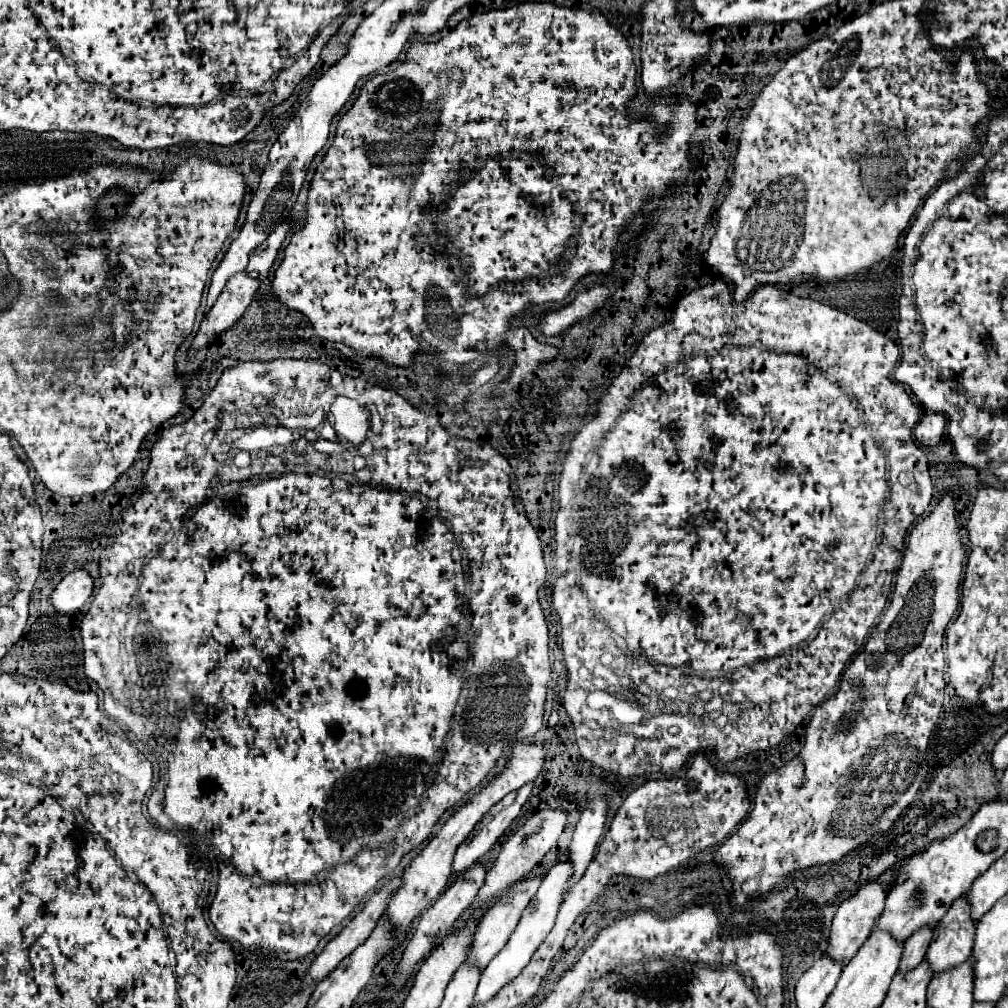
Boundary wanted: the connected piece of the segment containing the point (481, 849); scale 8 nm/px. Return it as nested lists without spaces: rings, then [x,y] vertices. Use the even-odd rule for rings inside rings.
[[[533,782],[525,784],[523,788],[507,794],[501,802],[497,802],[481,820],[475,824],[473,832],[467,836],[467,840],[457,848],[453,858],[453,874],[463,874],[467,868],[471,868],[483,854],[487,854],[503,836],[503,832],[511,826],[511,822],[519,816],[523,804],[527,802],[531,794]]]

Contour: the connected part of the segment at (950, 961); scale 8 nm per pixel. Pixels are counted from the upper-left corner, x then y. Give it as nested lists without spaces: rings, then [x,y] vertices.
[[[959,898],[955,906],[945,914],[943,922],[939,922],[933,942],[927,948],[927,964],[933,974],[949,972],[963,962],[967,962],[971,954],[971,938],[975,936],[975,924],[967,914],[967,900]]]

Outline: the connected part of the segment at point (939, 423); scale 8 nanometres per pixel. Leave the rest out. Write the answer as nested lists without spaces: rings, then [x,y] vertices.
[[[925,414],[915,428],[915,438],[925,446],[935,446],[943,440],[945,424],[943,414]]]

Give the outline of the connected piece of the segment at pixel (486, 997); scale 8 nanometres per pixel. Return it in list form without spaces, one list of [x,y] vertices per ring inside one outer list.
[[[561,862],[557,866],[553,866],[549,870],[549,874],[543,878],[537,894],[531,898],[531,902],[527,904],[527,908],[523,910],[523,916],[517,924],[517,928],[513,930],[511,938],[507,940],[507,944],[503,946],[503,950],[487,964],[487,968],[483,970],[481,974],[481,980],[479,980],[479,986],[477,986],[477,992],[475,992],[475,998],[473,998],[473,1004],[481,1004],[481,1002],[489,1002],[503,986],[511,984],[513,978],[519,976],[519,972],[529,964],[533,952],[539,948],[539,944],[543,942],[543,938],[551,932],[553,928],[553,922],[555,922],[555,916],[557,916],[557,910],[559,910],[559,904],[561,904],[561,892],[565,890],[565,884],[567,884],[567,878],[571,876],[571,866],[569,862]]]

